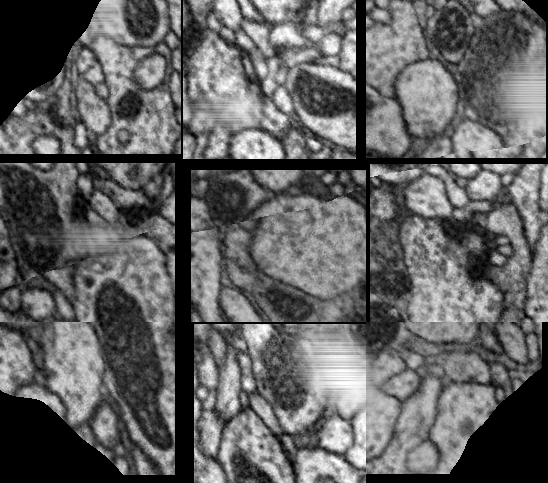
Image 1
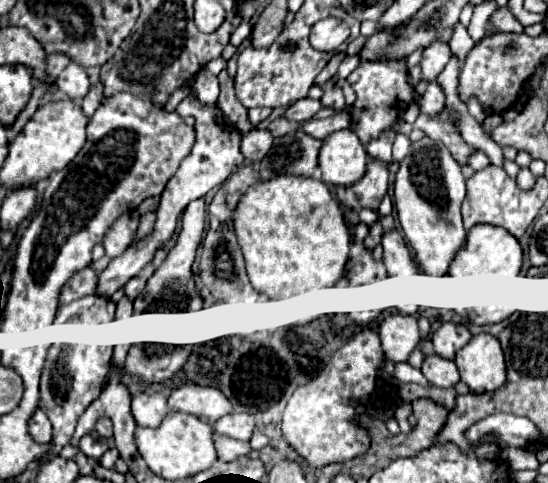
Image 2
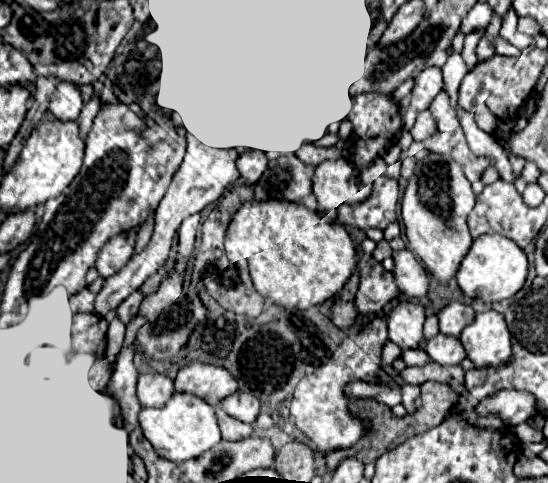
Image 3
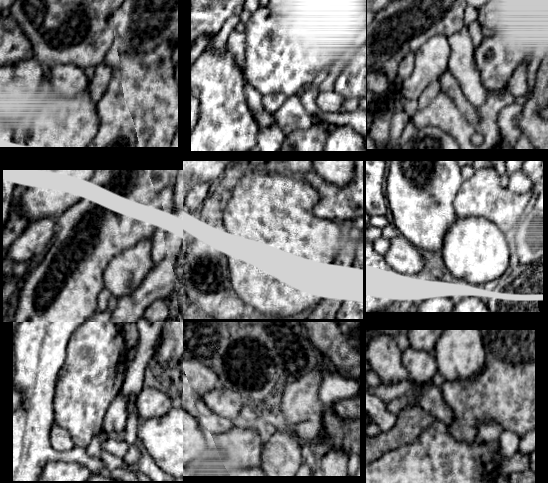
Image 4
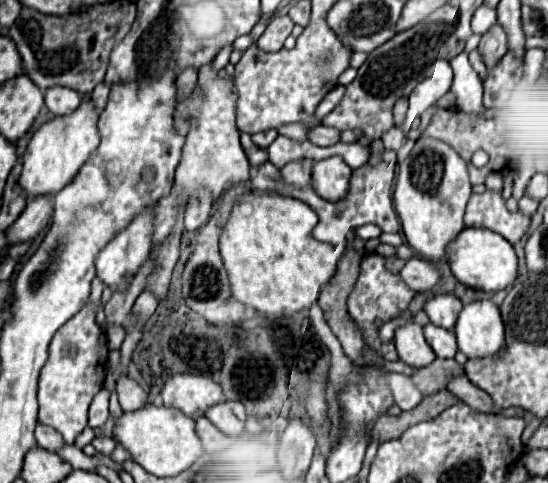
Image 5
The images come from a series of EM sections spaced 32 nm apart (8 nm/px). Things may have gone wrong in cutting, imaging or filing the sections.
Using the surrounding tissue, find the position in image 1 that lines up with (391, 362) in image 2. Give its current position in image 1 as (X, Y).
(447, 220)

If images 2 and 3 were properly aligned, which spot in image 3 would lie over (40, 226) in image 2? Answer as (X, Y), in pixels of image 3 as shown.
(34, 252)

